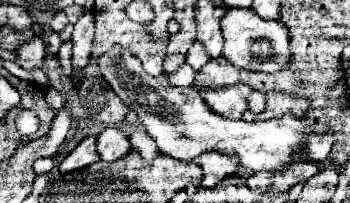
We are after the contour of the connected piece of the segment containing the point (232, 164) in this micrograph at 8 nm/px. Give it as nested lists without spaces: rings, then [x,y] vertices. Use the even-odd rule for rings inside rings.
[[[218,151],[200,155],[196,163],[200,163],[200,167],[204,169],[202,187],[216,187],[222,179],[232,177],[240,171],[240,159],[236,155],[224,155]]]

